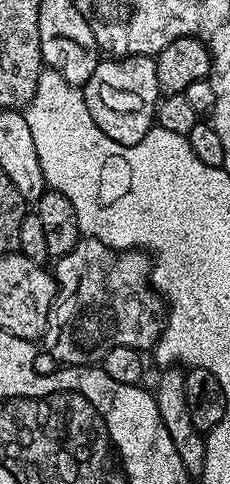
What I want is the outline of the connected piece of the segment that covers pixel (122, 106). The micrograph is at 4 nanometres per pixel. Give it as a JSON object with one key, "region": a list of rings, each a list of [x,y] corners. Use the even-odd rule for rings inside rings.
{"region":[[[150,56],[103,58],[93,70],[89,82],[82,85],[83,101],[93,114],[93,122],[113,142],[136,144],[155,124],[155,110],[161,99],[157,66]]]}

